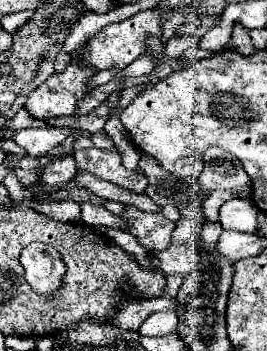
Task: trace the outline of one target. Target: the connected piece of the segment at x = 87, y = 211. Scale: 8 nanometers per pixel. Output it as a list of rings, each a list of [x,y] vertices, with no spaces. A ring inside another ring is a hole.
[[[83,203],[81,209],[83,209],[81,217],[89,225],[95,225],[95,227],[105,225],[105,227],[113,227],[113,229],[127,229],[127,221],[121,215],[115,215],[115,213],[107,211],[107,209],[99,209],[99,207],[91,205],[91,203]]]

